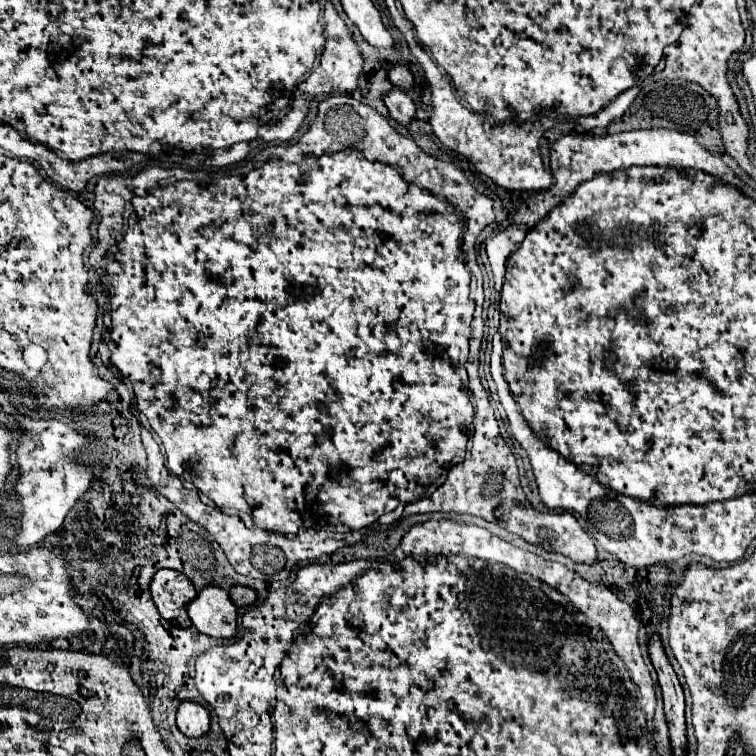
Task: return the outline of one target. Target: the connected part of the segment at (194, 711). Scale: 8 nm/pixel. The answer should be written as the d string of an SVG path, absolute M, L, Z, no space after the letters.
M180 703L178 707L178 717L176 717L178 729L190 737L190 739L200 739L210 731L210 713L202 705L196 703Z

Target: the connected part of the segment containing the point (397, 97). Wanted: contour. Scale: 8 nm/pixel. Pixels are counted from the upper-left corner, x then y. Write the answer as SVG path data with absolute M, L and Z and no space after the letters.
M392 89L390 93L384 95L384 103L390 111L390 117L396 123L400 123L400 125L410 125L412 123L414 115L416 115L416 105L406 93L402 93L398 89Z

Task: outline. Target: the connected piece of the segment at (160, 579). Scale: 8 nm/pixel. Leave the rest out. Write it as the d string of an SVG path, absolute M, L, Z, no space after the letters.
M160 569L150 583L150 591L160 615L166 621L180 625L182 629L192 625L186 605L194 599L196 589L186 575L172 569Z

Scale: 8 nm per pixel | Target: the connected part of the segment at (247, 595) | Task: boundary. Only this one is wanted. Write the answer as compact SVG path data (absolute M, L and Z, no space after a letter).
M232 587L230 599L234 601L236 607L250 607L256 601L256 591L250 587Z

